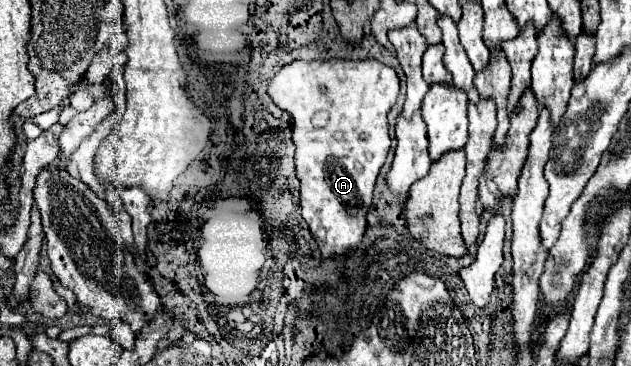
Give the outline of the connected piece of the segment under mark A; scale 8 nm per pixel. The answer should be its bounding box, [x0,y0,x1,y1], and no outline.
[268,60,400,258]

